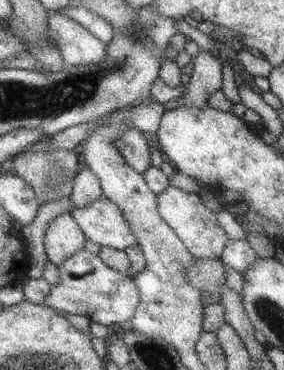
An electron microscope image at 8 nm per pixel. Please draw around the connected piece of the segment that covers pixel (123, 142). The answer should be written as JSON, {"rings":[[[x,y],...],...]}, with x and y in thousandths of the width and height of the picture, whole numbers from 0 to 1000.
{"rings":[[[486,346],[451,349],[444,359],[430,359],[401,395],[423,405],[426,419],[440,424],[447,443],[493,470],[532,451],[528,405],[507,370],[507,359]]]}

